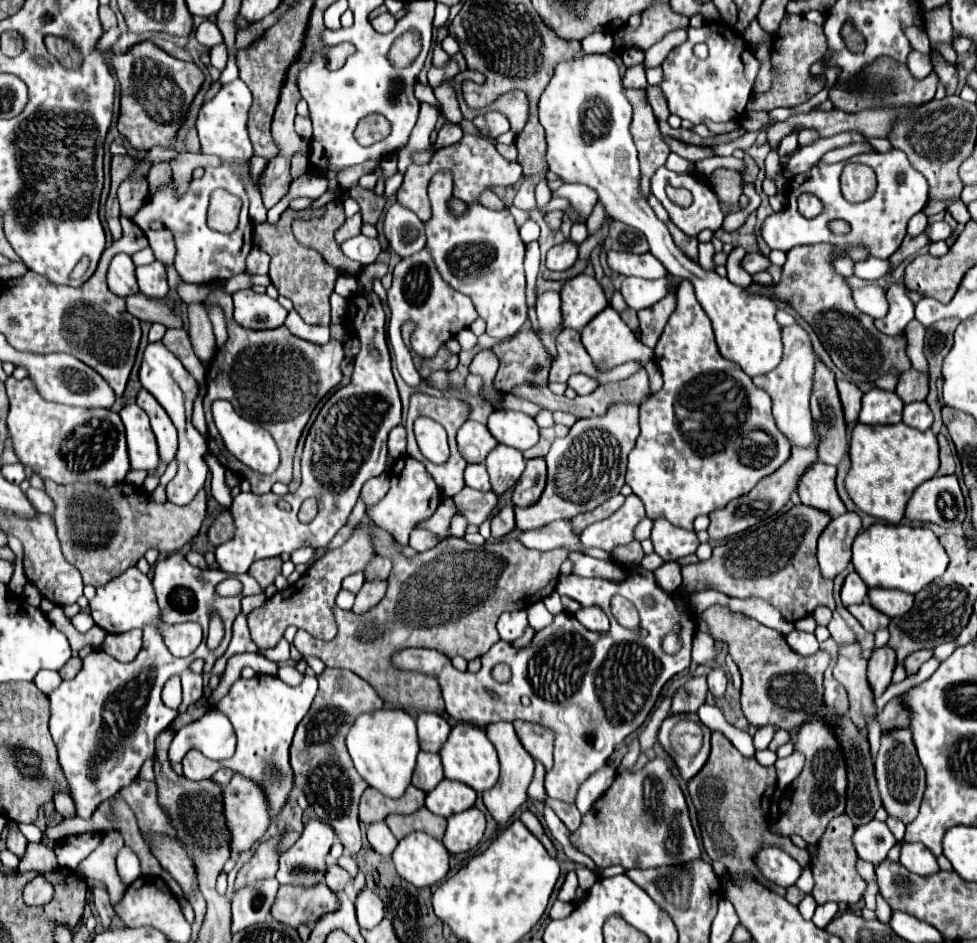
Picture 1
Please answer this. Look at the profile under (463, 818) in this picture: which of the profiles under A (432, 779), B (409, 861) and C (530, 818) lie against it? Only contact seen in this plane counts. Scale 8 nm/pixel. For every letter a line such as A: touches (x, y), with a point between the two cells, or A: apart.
A: apart
B: touches (446, 848)
C: apart

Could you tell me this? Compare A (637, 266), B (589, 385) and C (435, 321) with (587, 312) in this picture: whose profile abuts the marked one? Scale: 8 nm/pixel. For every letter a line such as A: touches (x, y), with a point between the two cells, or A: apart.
A: apart
B: apart
C: apart

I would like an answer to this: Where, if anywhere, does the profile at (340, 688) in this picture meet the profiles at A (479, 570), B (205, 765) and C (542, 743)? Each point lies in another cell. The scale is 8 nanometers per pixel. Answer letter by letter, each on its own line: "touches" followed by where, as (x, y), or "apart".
A: touches (363, 679)
B: touches (295, 730)
C: apart

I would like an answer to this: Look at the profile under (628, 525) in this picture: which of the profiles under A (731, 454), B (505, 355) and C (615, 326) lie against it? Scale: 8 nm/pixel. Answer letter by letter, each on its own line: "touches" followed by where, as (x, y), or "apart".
A: touches (641, 501)
B: apart
C: apart

